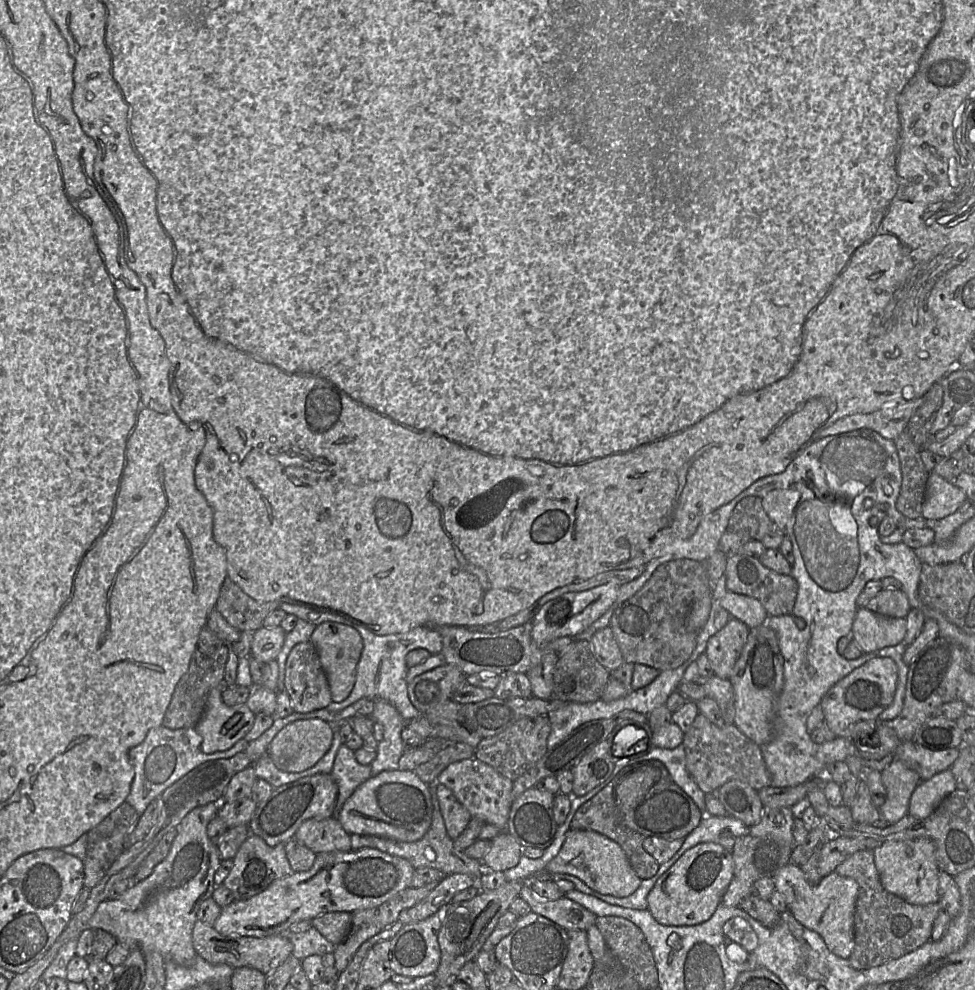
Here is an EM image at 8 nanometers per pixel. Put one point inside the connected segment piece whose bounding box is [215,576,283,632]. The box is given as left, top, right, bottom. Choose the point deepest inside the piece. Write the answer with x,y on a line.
241,611

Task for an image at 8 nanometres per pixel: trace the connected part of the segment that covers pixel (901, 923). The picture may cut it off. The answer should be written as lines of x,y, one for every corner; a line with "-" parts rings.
873,850
855,852
835,871
840,876
854,879
858,884
854,913
855,946
848,958
854,969
861,971
884,965
930,941
940,903
914,905
888,892
881,883
874,863

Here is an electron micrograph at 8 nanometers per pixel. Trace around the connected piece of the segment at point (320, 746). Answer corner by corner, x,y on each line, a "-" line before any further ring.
323,720
296,721
283,728
267,749
275,766
297,773
313,767
330,749
333,727

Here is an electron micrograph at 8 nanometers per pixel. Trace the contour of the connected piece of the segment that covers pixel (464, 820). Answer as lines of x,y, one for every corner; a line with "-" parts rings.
435,784
435,790
447,834
455,840
466,829
471,814
443,784

